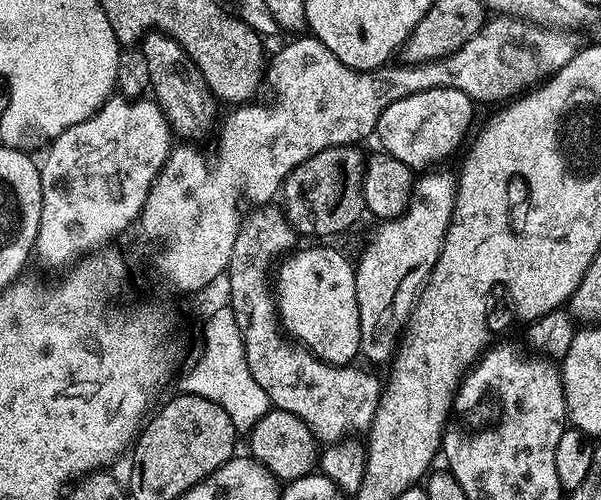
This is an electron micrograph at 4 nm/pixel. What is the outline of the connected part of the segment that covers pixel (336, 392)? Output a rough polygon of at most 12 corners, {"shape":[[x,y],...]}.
{"shape":[[279,206],[243,218],[227,302],[275,410],[321,444],[368,432],[381,380],[285,337],[270,272],[297,246]]}

